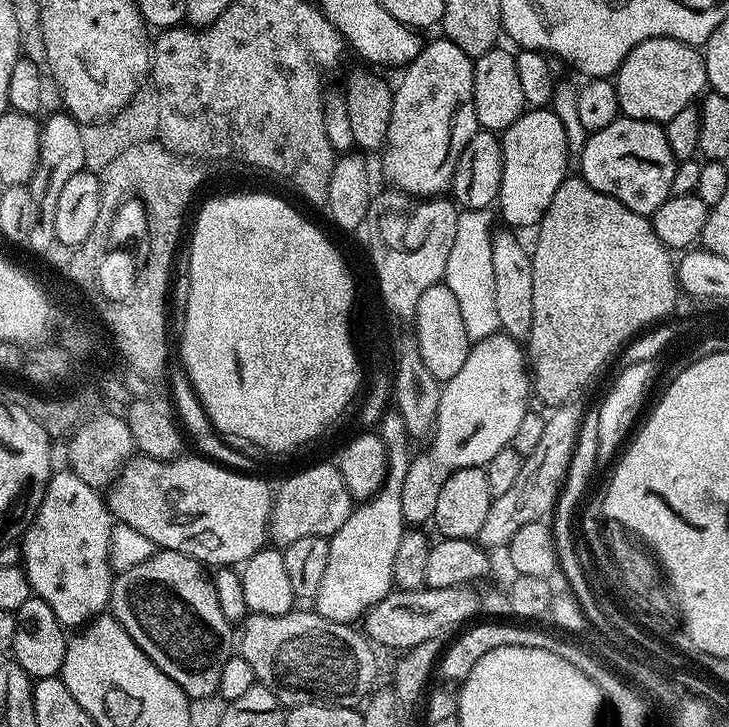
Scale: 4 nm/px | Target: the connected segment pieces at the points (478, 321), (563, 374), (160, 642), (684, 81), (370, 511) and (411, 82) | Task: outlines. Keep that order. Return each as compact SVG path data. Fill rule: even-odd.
M465 208L458 218L458 230L454 234L454 246L450 249L450 258L446 258L446 270L443 283L448 285L454 298L458 298L458 306L462 309L462 322L466 322L466 334L469 341L477 342L501 331L498 322L498 309L494 303L494 250L492 249L493 213L486 208Z
M569 174L558 186L546 214L541 218L536 236L536 249L531 249L532 273L534 274L534 318L530 322L530 334L526 337L526 360L530 365L530 388L536 396L545 404L548 410L557 408L559 404L566 404L577 395L579 388L584 388L592 380L592 375L611 358L619 353L629 340L640 335L641 332L653 327L657 322L668 318L668 315L676 308L676 296L678 297L678 285L676 282L676 260L673 253L654 234L654 226L651 219L618 202L618 198L610 198L610 194L602 194L594 190L579 175Z
M156 550L150 558L125 572L115 573L112 581L111 615L134 638L136 645L143 650L188 696L189 701L215 697L220 690L222 666L234 652L234 628L228 623L226 614L218 607L218 594L212 585L209 569L200 561L181 552Z
M650 38L626 54L614 83L623 115L665 125L674 114L693 107L708 88L704 53L699 47L674 38Z
M388 410L379 420L378 431L388 445L388 473L384 484L372 499L357 503L350 518L346 518L346 522L342 522L340 529L328 540L330 558L326 562L326 575L322 577L322 586L318 586L314 597L314 611L322 618L330 618L339 624L359 621L383 596L393 591L394 553L406 531L399 494L414 457L412 452L408 453L410 437L406 422L402 422L399 412Z
M447 38L432 40L421 47L418 58L403 69L404 77L400 85L395 85L392 93L392 113L390 130L382 149L384 172L393 189L409 193L417 198L436 198L447 193L452 186L454 170L466 142L474 138L478 131L474 114L474 74L473 57L467 56L454 42Z

